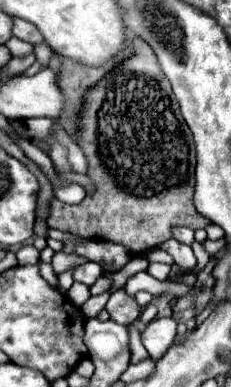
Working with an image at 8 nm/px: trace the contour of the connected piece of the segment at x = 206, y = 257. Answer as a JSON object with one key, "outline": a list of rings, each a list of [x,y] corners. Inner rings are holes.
{"outline":[[[194,241],[192,244],[192,250],[197,259],[196,269],[191,270],[189,273],[193,273],[196,270],[202,269],[210,260],[210,255],[205,250],[203,243]]]}

